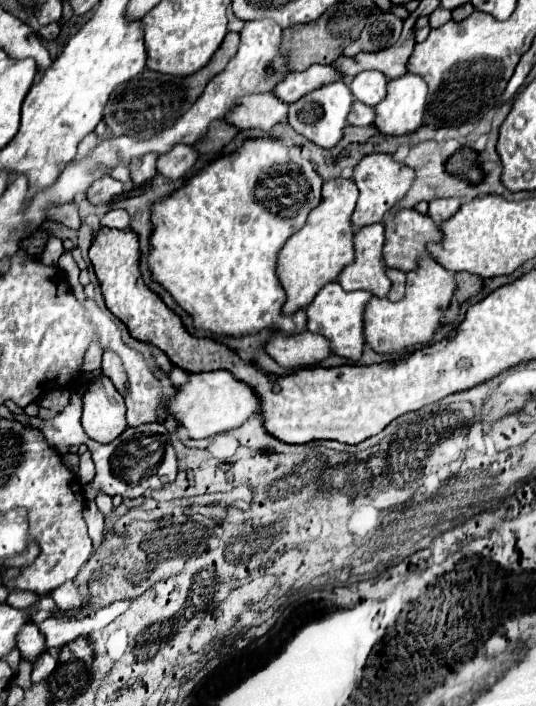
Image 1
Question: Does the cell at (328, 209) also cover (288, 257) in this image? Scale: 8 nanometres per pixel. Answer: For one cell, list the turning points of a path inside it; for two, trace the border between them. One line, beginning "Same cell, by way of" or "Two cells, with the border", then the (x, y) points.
Same cell, by way of (321, 225), (300, 239)

